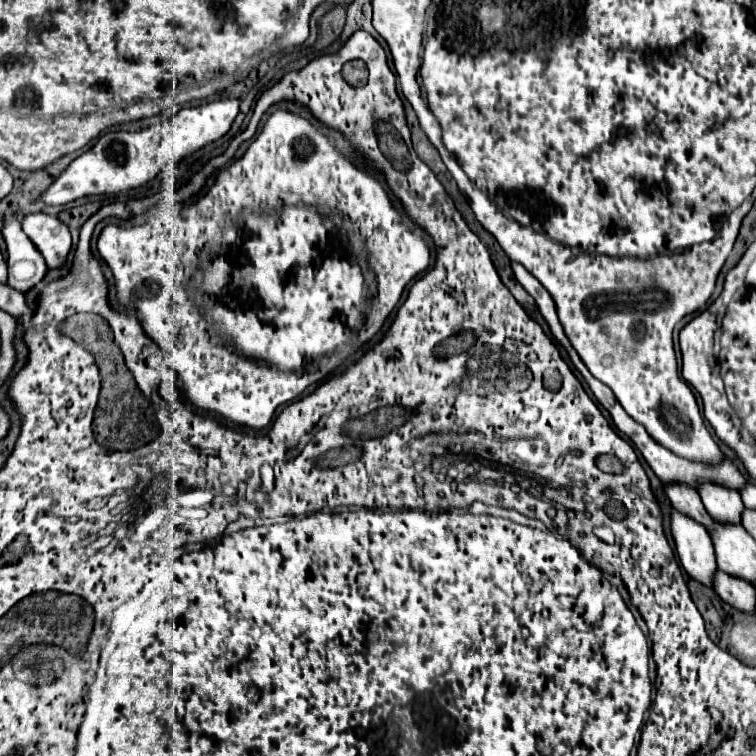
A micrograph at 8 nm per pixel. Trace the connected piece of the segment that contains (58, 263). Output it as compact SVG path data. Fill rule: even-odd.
M27 214L23 218L23 232L41 250L49 268L63 268L71 250L71 234L67 226L49 214Z

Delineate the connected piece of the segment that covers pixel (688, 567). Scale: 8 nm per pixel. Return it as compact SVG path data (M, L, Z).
M673 510L671 532L675 548L685 572L707 588L713 588L713 572L717 572L717 560L713 556L713 542L707 530L695 520Z

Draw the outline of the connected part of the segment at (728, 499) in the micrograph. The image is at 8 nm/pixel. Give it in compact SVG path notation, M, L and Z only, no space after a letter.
M707 482L699 488L699 496L713 520L721 520L721 524L741 522L741 512L745 510L745 506L739 492Z

